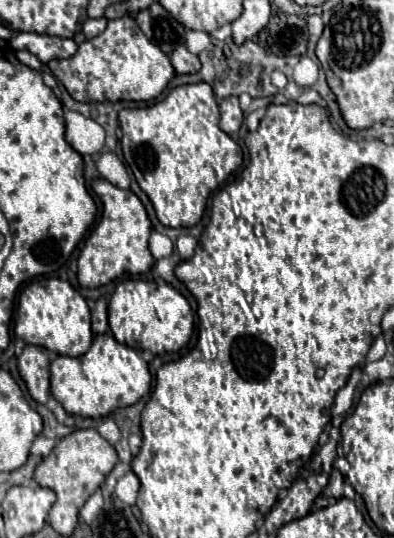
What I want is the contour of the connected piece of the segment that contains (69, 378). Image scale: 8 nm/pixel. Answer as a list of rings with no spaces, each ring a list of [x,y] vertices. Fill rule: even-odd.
[[[113,334],[93,338],[91,348],[79,356],[57,356],[51,362],[51,392],[69,414],[107,416],[113,408],[125,408],[139,402],[151,388],[151,372],[141,352],[119,344]]]

